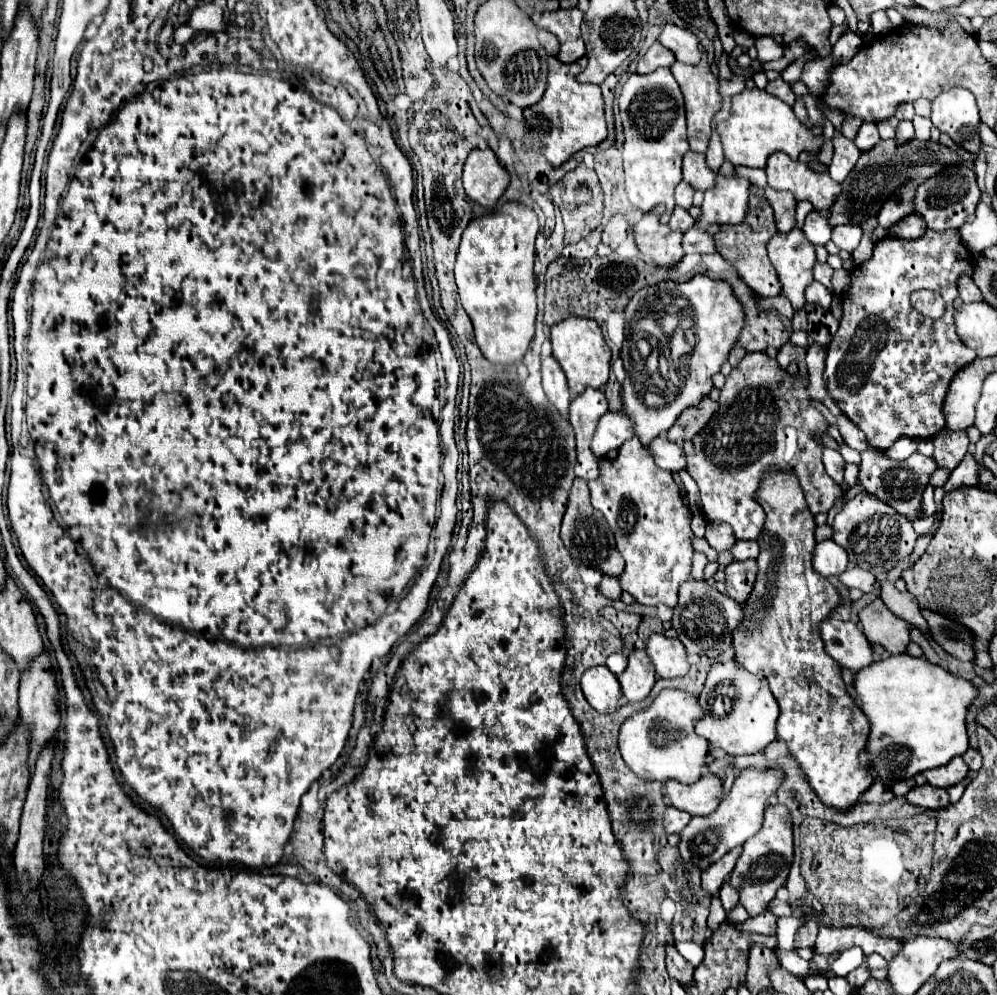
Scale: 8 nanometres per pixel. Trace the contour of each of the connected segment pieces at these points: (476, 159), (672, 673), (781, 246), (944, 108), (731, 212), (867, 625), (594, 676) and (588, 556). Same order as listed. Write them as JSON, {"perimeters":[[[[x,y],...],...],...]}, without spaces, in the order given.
{"perimeters":[[[[473,149],[463,167],[463,187],[471,201],[495,209],[511,177],[491,149]]],[[[653,633],[647,639],[647,655],[651,657],[659,677],[681,677],[689,673],[687,651],[679,639],[669,639],[663,633]]],[[[791,229],[789,233],[777,233],[767,245],[769,259],[779,275],[783,295],[791,305],[801,309],[805,305],[805,287],[813,281],[815,247],[807,241],[801,229]]],[[[953,87],[941,93],[933,101],[931,121],[941,133],[947,133],[957,145],[961,145],[969,153],[979,153],[981,139],[977,129],[981,125],[981,119],[977,101],[971,91],[963,87]]],[[[717,172],[715,187],[705,193],[699,225],[707,229],[709,223],[741,223],[747,209],[749,185],[743,177],[725,177]]],[[[879,597],[859,613],[859,619],[863,633],[871,643],[883,645],[891,655],[901,655],[907,651],[911,641],[909,623],[901,617],[895,617]]],[[[605,665],[587,669],[581,677],[581,689],[597,713],[615,713],[623,695],[617,675],[611,673]]],[[[575,479],[571,493],[569,493],[569,505],[563,517],[563,525],[561,525],[561,539],[565,543],[565,547],[569,549],[571,557],[575,563],[583,565],[583,567],[593,567],[603,571],[605,575],[621,575],[623,573],[623,557],[615,547],[615,537],[611,533],[611,529],[607,527],[603,515],[591,505],[589,499],[589,487],[585,479]]]]}

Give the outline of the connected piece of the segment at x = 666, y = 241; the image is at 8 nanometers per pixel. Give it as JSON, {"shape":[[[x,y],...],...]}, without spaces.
{"shape":[[[655,207],[653,211],[645,213],[633,229],[637,249],[645,259],[659,267],[671,267],[679,263],[685,255],[681,247],[683,231],[675,231],[669,225],[663,225],[659,221],[663,211],[663,207]]]}

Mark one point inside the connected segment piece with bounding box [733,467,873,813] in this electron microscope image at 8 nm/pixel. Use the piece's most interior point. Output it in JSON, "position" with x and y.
{"position":[825,731]}

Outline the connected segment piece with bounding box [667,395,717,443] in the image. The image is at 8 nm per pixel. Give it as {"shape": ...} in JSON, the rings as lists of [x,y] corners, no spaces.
{"shape":[[[705,395],[697,405],[687,407],[679,415],[675,425],[669,429],[667,439],[669,441],[677,441],[677,443],[683,443],[685,439],[693,439],[707,425],[707,421],[711,419],[711,411],[713,409],[717,409],[717,403],[709,395]]]}

